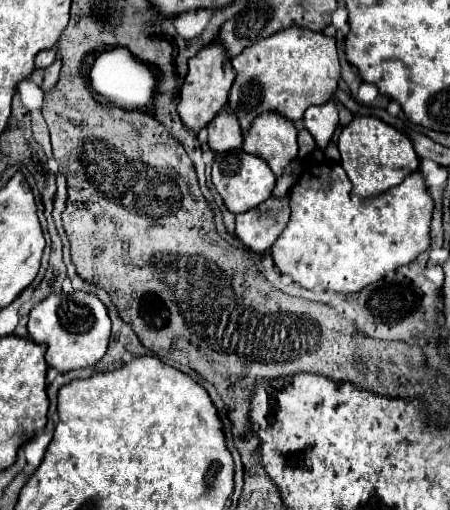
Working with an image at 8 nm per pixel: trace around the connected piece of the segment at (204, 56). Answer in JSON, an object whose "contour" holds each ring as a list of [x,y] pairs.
{"contour":[[[217,41],[211,43],[209,47],[203,47],[193,59],[189,59],[189,73],[181,87],[181,101],[177,105],[177,111],[183,123],[193,131],[199,131],[203,125],[207,125],[227,103],[229,89],[235,77],[237,73],[231,69],[231,57],[227,55],[225,47]]]}

